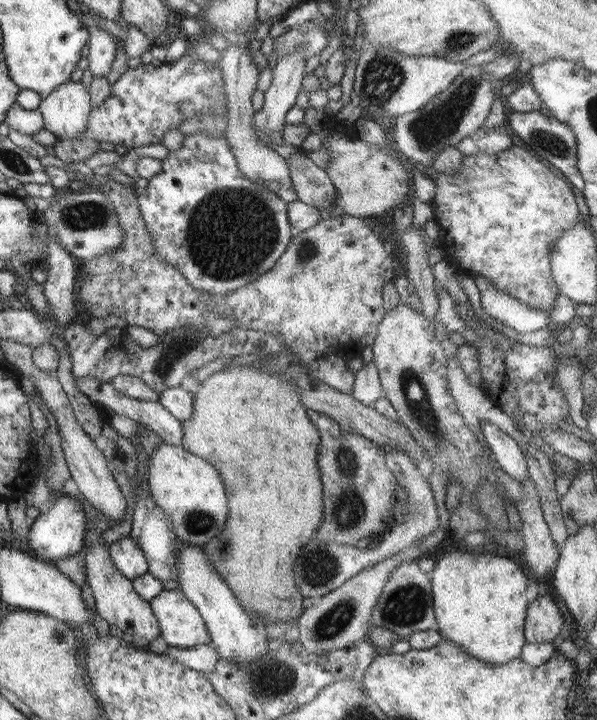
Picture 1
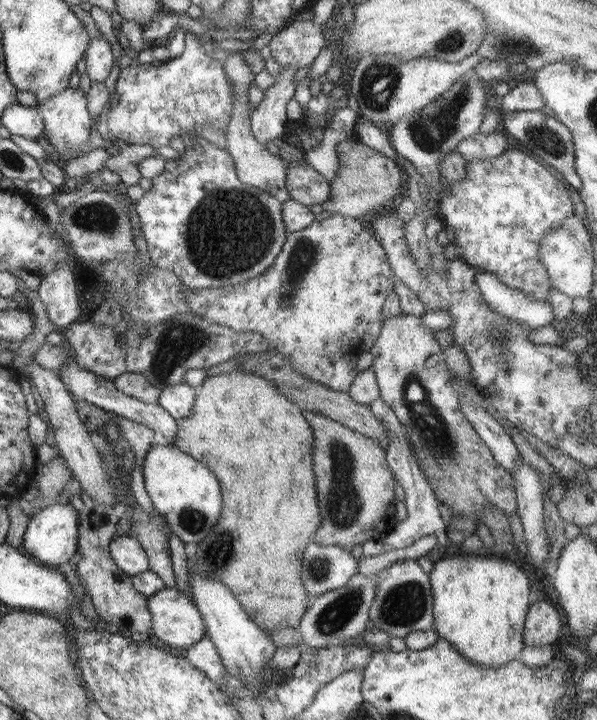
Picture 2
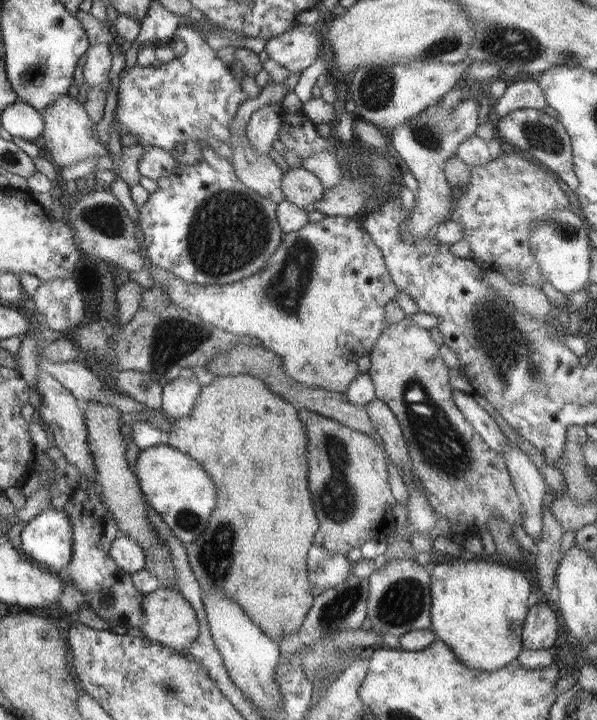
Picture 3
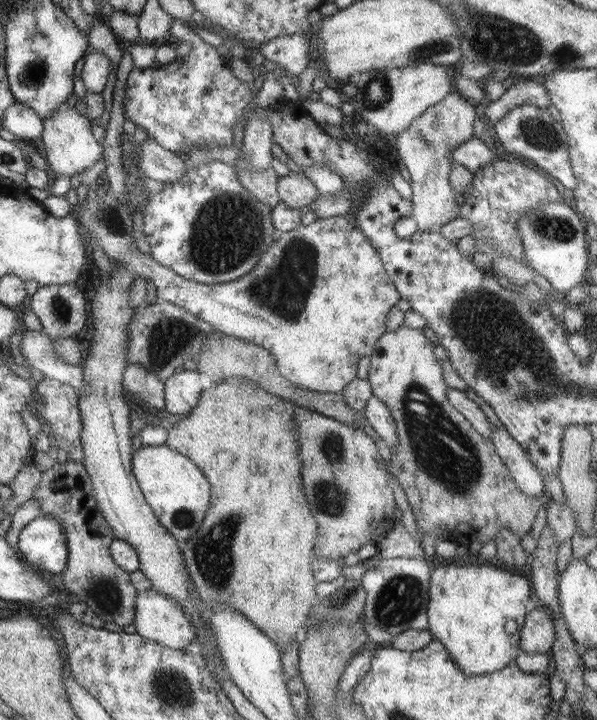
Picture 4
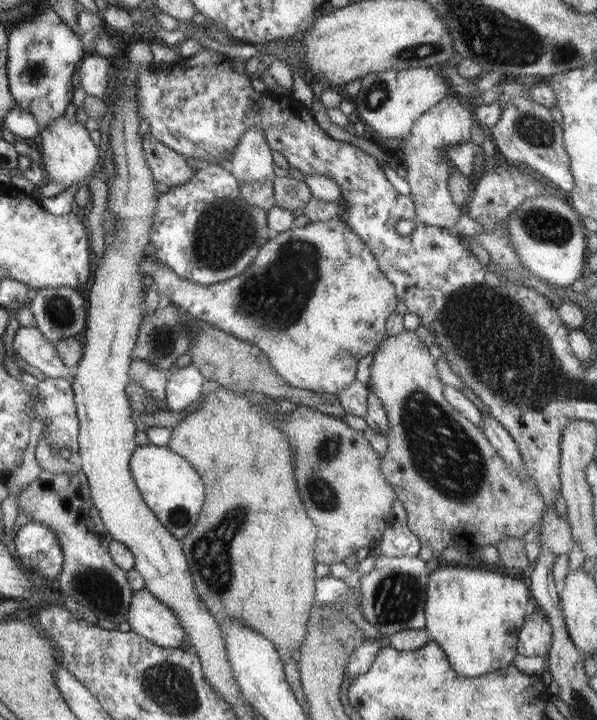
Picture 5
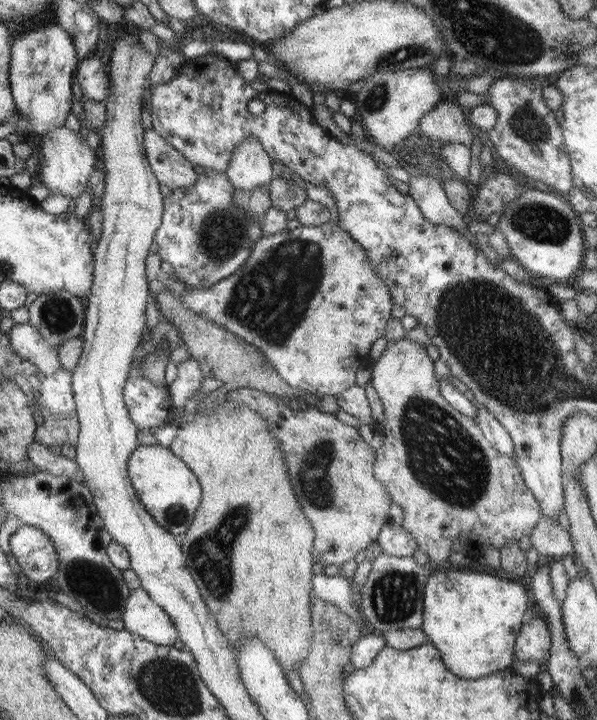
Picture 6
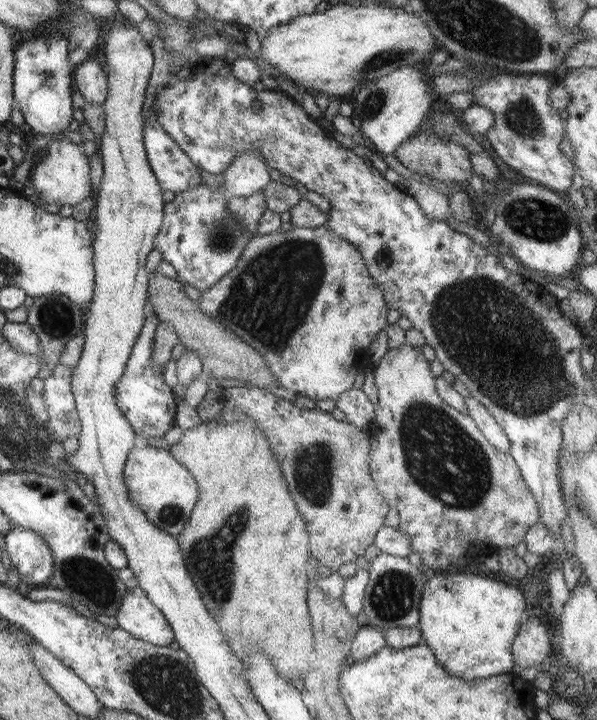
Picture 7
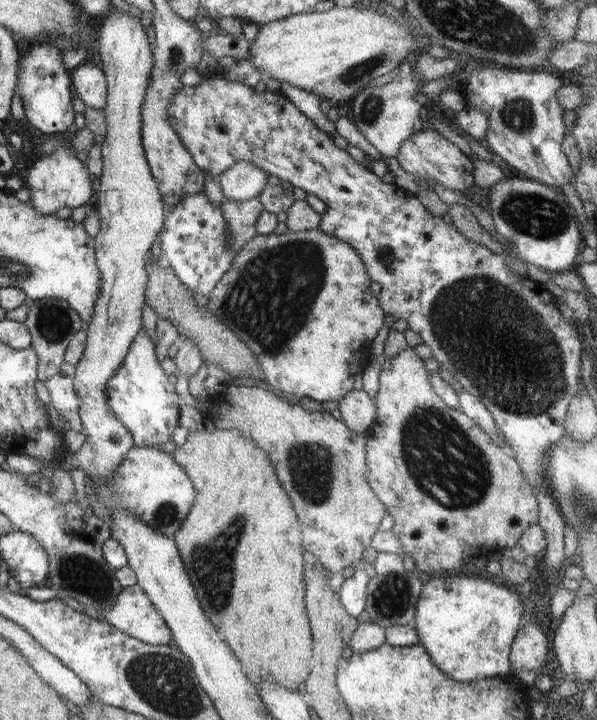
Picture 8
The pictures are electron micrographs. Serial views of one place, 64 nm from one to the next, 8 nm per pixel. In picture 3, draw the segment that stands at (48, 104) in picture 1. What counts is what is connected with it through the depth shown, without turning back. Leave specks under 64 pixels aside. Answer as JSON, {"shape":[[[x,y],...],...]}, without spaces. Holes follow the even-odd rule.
{"shape":[[[69,94],[62,96],[62,99],[54,101],[54,104],[42,112],[44,120],[44,130],[42,134],[45,149],[52,157],[52,163],[58,170],[66,168],[77,162],[86,161],[92,157],[102,157],[108,154],[106,146],[96,142],[92,127],[95,125],[88,117],[84,104],[78,102],[78,98],[71,98]]]}

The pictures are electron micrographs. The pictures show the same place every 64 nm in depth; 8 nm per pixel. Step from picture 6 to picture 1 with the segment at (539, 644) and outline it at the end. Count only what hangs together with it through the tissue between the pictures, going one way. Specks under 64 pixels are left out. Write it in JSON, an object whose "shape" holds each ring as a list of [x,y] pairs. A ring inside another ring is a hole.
{"shape":[[[538,596],[529,604],[525,619],[526,643],[552,643],[564,624],[558,604],[550,596]]]}

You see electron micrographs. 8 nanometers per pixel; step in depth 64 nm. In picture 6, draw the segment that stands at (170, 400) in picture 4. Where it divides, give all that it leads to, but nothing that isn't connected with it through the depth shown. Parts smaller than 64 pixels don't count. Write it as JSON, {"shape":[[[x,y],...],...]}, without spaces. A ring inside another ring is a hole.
{"shape":[[[192,357],[189,360],[180,362],[177,369],[176,379],[168,386],[174,409],[178,406],[184,407],[188,402],[188,398],[196,394],[197,388],[201,386],[205,378],[200,363]]]}

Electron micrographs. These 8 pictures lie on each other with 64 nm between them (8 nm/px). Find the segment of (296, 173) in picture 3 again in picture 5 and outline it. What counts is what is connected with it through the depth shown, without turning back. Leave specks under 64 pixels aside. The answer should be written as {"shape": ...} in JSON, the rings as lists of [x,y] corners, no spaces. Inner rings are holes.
{"shape":[[[276,176],[273,179],[273,191],[275,205],[286,211],[304,209],[306,203],[314,201],[307,184],[292,176]]]}

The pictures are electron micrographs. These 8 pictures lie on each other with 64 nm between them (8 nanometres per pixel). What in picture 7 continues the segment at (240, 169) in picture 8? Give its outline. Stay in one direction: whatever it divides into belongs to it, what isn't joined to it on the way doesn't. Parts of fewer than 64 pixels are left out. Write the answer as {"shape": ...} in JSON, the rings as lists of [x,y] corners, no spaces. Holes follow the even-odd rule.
{"shape":[[[244,151],[220,174],[224,198],[252,196],[271,181],[269,168],[258,151]]]}

